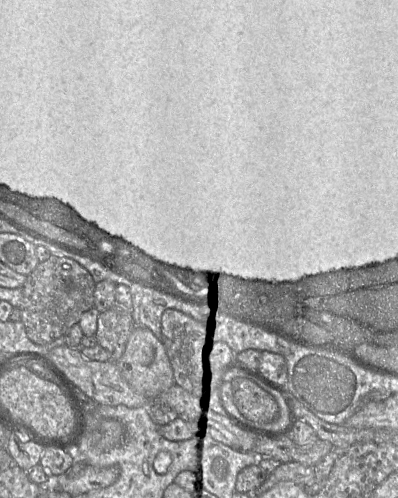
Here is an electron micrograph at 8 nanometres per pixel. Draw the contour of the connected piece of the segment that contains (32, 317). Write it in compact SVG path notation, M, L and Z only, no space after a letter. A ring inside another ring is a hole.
M51 255L39 262L27 276L22 287L22 302L18 308L28 338L45 345L63 337L81 316L94 305L95 281L92 275L74 260Z

